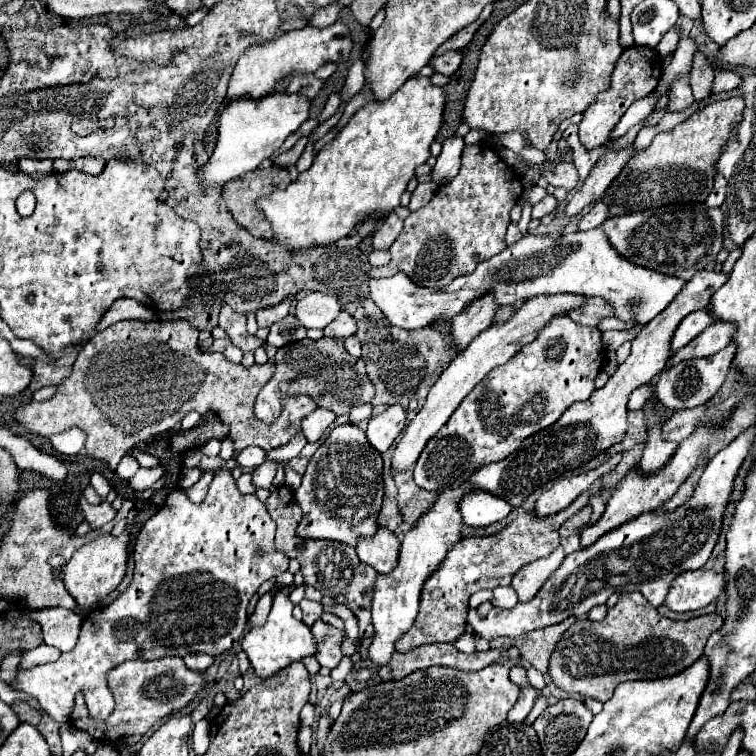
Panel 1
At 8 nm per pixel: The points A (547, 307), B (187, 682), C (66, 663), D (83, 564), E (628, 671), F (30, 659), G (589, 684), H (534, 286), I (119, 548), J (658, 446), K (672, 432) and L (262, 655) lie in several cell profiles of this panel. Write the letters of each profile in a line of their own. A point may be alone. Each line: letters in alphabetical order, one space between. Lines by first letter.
A
B
C
D I
E G
F
H
J
K
L

